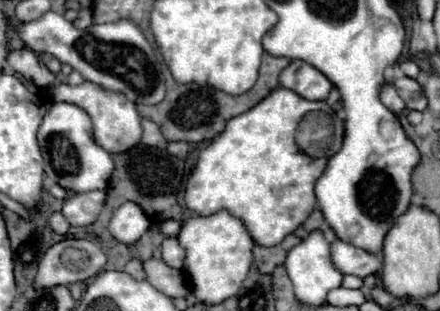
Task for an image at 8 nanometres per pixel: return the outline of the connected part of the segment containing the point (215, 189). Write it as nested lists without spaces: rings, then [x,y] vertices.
[[[284,87],[274,89],[256,107],[230,119],[230,123],[226,125],[222,135],[212,139],[212,143],[198,155],[198,163],[192,171],[192,175],[188,177],[188,185],[186,185],[188,209],[192,209],[198,215],[212,215],[220,209],[230,211],[234,217],[238,217],[246,223],[254,241],[264,247],[278,245],[286,235],[294,233],[294,229],[308,219],[308,215],[312,213],[312,209],[316,205],[314,183],[322,175],[322,171],[328,163],[328,155],[318,157],[318,159],[314,159],[314,157],[306,159],[306,155],[302,155],[302,151],[298,151],[298,147],[294,147],[294,127],[298,127],[302,115],[306,115],[310,111],[318,111],[318,109],[328,111],[334,117],[334,123],[336,123],[334,143],[340,143],[342,141],[342,121],[332,113],[332,109],[324,101],[302,99],[300,95],[296,95],[294,91],[284,89]]]

